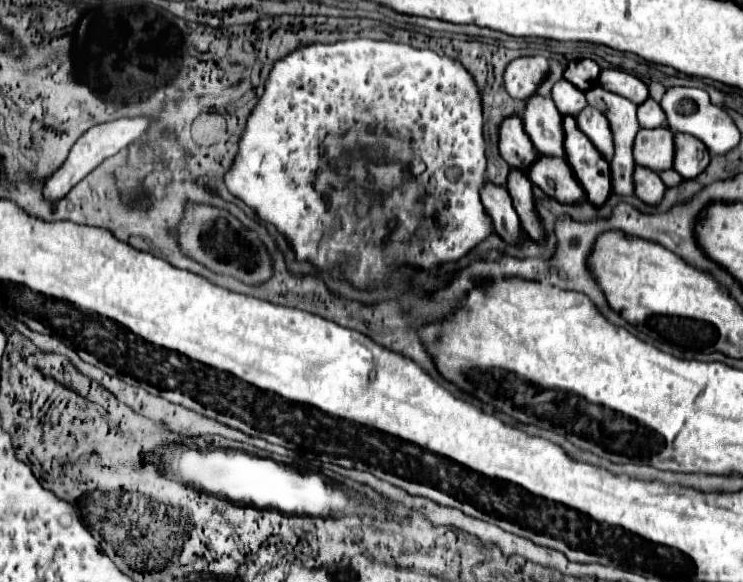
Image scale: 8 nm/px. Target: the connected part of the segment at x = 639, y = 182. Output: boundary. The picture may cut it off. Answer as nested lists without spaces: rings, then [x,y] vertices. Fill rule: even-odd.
[[[636,166],[636,196],[646,204],[660,204],[666,194],[666,184],[656,172]]]

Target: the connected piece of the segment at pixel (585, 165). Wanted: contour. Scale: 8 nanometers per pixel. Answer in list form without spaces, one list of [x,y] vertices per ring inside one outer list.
[[[572,116],[564,118],[566,132],[566,148],[568,148],[568,164],[576,172],[580,186],[586,192],[586,198],[594,206],[602,206],[610,198],[610,190],[606,192],[606,184],[612,184],[610,164],[600,156],[596,146],[584,136]]]

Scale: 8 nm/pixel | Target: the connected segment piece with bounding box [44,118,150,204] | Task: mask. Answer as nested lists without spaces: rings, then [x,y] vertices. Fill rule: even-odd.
[[[120,118],[120,120],[112,120],[106,124],[98,124],[94,128],[90,128],[84,136],[78,138],[78,142],[72,146],[68,160],[64,162],[64,166],[46,180],[44,184],[44,200],[54,204],[60,198],[64,198],[70,188],[74,188],[88,172],[92,172],[102,160],[106,160],[108,156],[114,156],[116,152],[120,152],[122,148],[126,148],[130,142],[134,142],[138,136],[142,136],[146,132],[150,124],[150,118]]]

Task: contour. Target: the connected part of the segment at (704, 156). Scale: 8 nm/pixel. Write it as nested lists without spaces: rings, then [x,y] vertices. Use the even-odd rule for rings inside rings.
[[[676,134],[676,164],[674,170],[686,178],[692,180],[698,174],[702,174],[710,164],[710,154],[706,150],[706,146],[692,138],[692,136],[684,136],[684,134]]]

